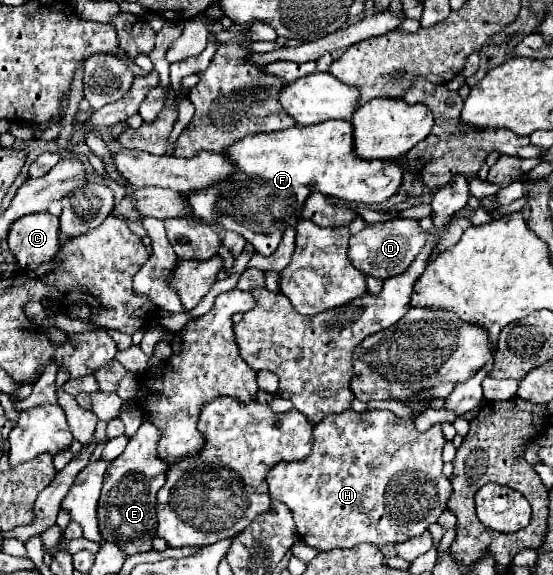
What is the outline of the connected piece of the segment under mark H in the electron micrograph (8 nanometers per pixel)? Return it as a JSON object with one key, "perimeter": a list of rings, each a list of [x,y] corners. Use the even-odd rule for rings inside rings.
{"perimeter":[[[344,411],[328,415],[314,425],[312,453],[300,461],[278,463],[266,475],[270,497],[284,503],[296,521],[300,539],[318,549],[330,551],[336,547],[350,549],[358,543],[388,545],[404,543],[410,537],[422,535],[438,521],[452,493],[448,477],[442,473],[442,447],[446,439],[442,427],[434,425],[426,433],[416,431],[412,419],[396,417],[392,411]]]}

